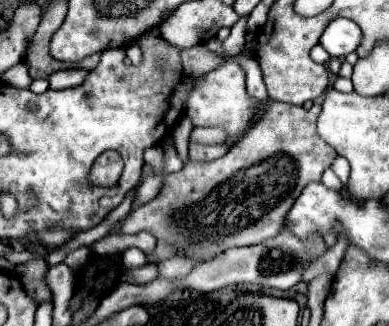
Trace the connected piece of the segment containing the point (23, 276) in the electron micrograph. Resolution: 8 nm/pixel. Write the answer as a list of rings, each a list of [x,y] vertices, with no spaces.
[[[34,260],[34,262],[20,264],[20,266],[16,266],[16,270],[20,274],[20,280],[22,280],[24,288],[28,290],[30,296],[34,296],[34,300],[38,304],[52,302],[52,292],[44,284],[44,272],[48,270],[48,266],[46,266],[44,260]]]

